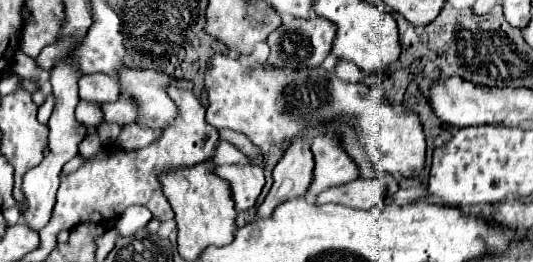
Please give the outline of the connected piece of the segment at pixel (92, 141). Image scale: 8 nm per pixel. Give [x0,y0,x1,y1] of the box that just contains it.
[79,133,103,158]

